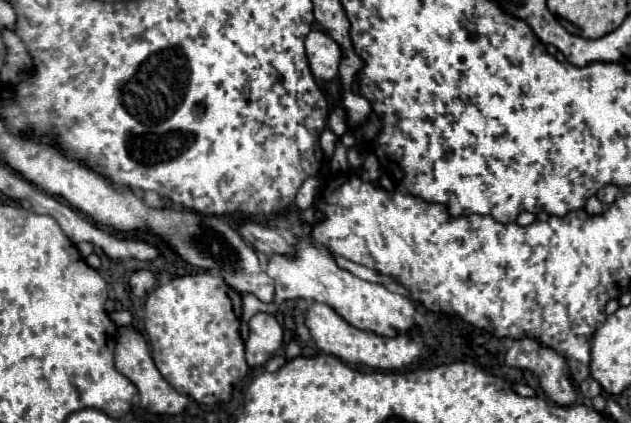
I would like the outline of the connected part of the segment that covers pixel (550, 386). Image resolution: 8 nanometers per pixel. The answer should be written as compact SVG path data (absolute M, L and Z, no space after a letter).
M534 338L514 340L506 352L506 364L516 368L528 368L540 376L542 390L560 406L568 406L576 400L576 392L566 374L566 360L548 346L542 346Z

